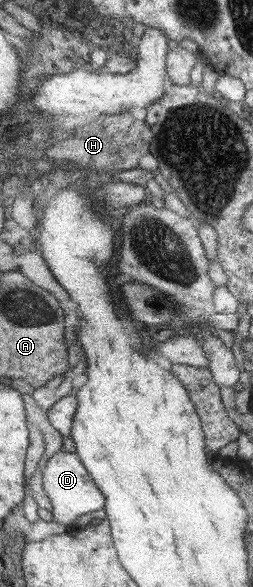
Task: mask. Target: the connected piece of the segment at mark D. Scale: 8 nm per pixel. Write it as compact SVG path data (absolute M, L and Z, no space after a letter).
M63 450L56 452L48 460L43 470L43 486L53 503L52 510L55 520L64 525L72 526L74 521L80 519L82 515L105 509L106 496L93 481L90 472L77 452L71 453Z

